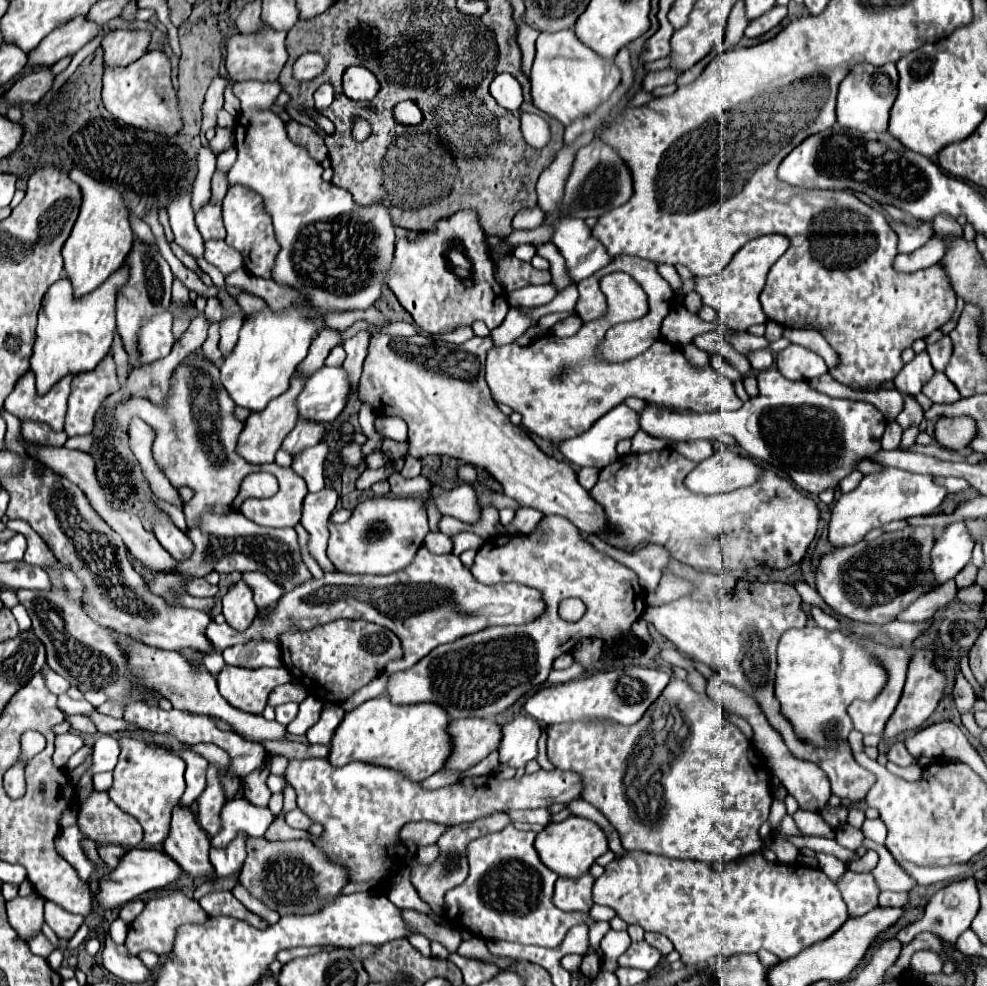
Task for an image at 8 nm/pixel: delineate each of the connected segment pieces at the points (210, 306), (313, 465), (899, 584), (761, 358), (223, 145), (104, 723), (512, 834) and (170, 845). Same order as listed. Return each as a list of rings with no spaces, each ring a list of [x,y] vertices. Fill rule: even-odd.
[[[208,298],[204,314],[206,314],[206,318],[208,318],[210,322],[220,322],[220,320],[222,320],[222,316],[224,316],[224,310],[222,310],[222,306],[220,306],[218,298]]]
[[[318,444],[312,448],[304,448],[304,452],[298,452],[292,460],[292,468],[298,476],[306,480],[312,492],[316,492],[316,486],[324,486],[324,460],[328,454],[326,444]]]
[[[906,526],[904,530],[886,532],[872,542],[832,548],[822,556],[814,572],[816,592],[834,612],[846,618],[872,624],[890,622],[914,600],[938,588],[930,570],[934,540],[934,526]]]
[[[754,350],[754,352],[748,352],[746,358],[750,360],[754,370],[768,370],[774,362],[774,356],[770,350]]]
[[[217,125],[215,132],[215,137],[209,142],[214,150],[224,152],[224,150],[228,150],[230,146],[234,146],[234,128],[221,128]]]
[[[92,712],[90,718],[98,726],[98,732],[102,732],[102,734],[114,734],[114,732],[122,732],[128,728],[136,730],[134,724],[126,724],[126,720],[122,720],[122,718],[110,718],[110,716],[104,716],[100,712]]]
[[[508,824],[504,830],[480,836],[468,844],[468,878],[446,892],[442,918],[456,922],[472,936],[482,940],[508,940],[556,948],[566,932],[576,924],[592,926],[596,920],[586,912],[564,912],[552,904],[556,874],[540,862],[534,848],[534,832],[516,830]]]
[[[174,808],[172,828],[164,840],[164,852],[170,854],[192,878],[204,878],[206,884],[214,884],[218,880],[212,862],[208,860],[210,838],[200,824],[196,824],[190,808]]]

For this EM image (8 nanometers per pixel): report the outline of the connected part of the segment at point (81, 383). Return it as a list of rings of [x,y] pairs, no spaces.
[[[110,356],[104,358],[94,370],[76,374],[72,382],[72,394],[68,398],[64,432],[68,436],[90,434],[90,420],[94,420],[94,412],[98,410],[102,400],[118,388],[116,364]]]

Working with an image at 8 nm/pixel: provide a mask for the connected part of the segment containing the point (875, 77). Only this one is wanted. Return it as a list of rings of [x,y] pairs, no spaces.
[[[858,64],[850,70],[850,74],[840,82],[838,90],[838,106],[836,116],[838,124],[844,128],[854,128],[860,132],[884,132],[888,126],[888,112],[898,94],[898,72],[894,64],[884,64],[880,68],[866,70],[866,64]]]

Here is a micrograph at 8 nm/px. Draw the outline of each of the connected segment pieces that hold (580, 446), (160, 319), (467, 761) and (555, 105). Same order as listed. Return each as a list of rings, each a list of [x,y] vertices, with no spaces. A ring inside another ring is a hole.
[[[620,404],[616,408],[612,408],[610,412],[606,412],[602,418],[598,418],[586,432],[574,436],[574,438],[568,438],[560,444],[560,452],[562,456],[576,464],[576,466],[596,466],[596,468],[604,468],[606,464],[612,464],[612,460],[618,460],[618,454],[616,454],[616,444],[624,438],[632,438],[636,432],[640,430],[638,426],[638,414],[628,408],[626,404]]]
[[[164,312],[160,316],[154,316],[144,322],[140,328],[140,340],[138,340],[140,354],[144,356],[142,362],[150,364],[170,354],[174,344],[174,332],[172,332],[172,314]]]
[[[464,718],[452,720],[450,728],[454,750],[446,762],[446,768],[468,770],[484,760],[492,750],[498,750],[502,740],[502,728],[494,720]]]
[[[568,28],[568,30],[556,32],[556,34],[540,34],[538,36],[538,40],[536,40],[536,58],[534,58],[530,82],[532,82],[534,106],[538,110],[546,112],[548,116],[560,120],[564,126],[570,126],[574,120],[592,114],[602,102],[606,102],[610,98],[610,94],[620,84],[620,68],[614,64],[614,58],[602,58],[600,54],[596,54],[588,46],[584,46],[576,38],[574,30]]]

